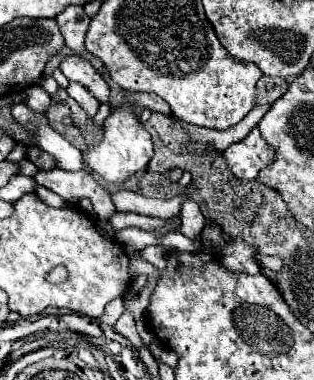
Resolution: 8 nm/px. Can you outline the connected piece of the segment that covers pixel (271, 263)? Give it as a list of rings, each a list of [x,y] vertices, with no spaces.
[[[257,254],[255,258],[261,265],[261,270],[267,269],[276,272],[283,267],[283,261],[278,257]]]

